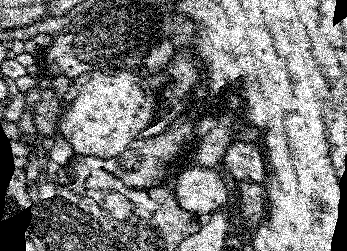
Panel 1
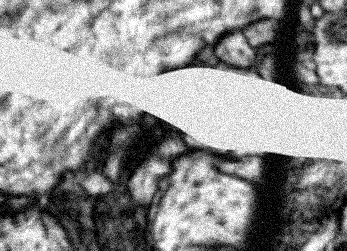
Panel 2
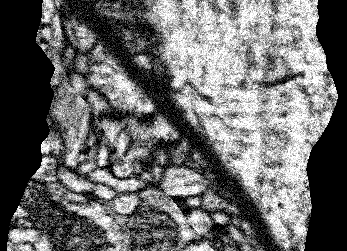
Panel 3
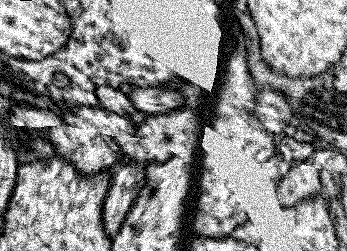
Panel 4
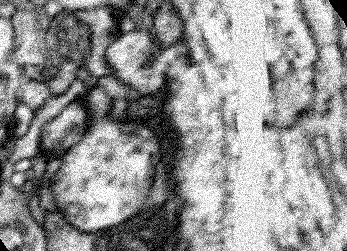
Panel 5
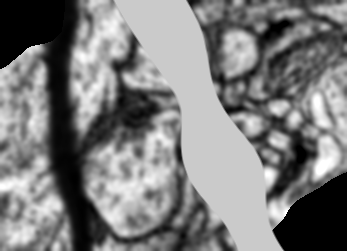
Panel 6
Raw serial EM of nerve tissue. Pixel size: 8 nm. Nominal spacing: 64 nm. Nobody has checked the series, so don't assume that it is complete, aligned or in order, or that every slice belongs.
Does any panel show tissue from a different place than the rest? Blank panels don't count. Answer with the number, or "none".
4

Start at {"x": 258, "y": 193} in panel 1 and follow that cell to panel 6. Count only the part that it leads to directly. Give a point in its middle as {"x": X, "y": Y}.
{"x": 206, "y": 9}

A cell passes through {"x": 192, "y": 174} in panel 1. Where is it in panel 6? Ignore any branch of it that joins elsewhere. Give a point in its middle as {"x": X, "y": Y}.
{"x": 237, "y": 56}

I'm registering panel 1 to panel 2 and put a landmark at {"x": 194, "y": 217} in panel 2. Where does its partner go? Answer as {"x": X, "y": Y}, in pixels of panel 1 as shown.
{"x": 105, "y": 105}

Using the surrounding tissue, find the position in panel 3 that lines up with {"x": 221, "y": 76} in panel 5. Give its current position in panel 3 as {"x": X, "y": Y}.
{"x": 233, "y": 147}

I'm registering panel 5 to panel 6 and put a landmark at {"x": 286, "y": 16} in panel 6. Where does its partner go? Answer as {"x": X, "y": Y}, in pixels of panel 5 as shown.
{"x": 112, "y": 10}

